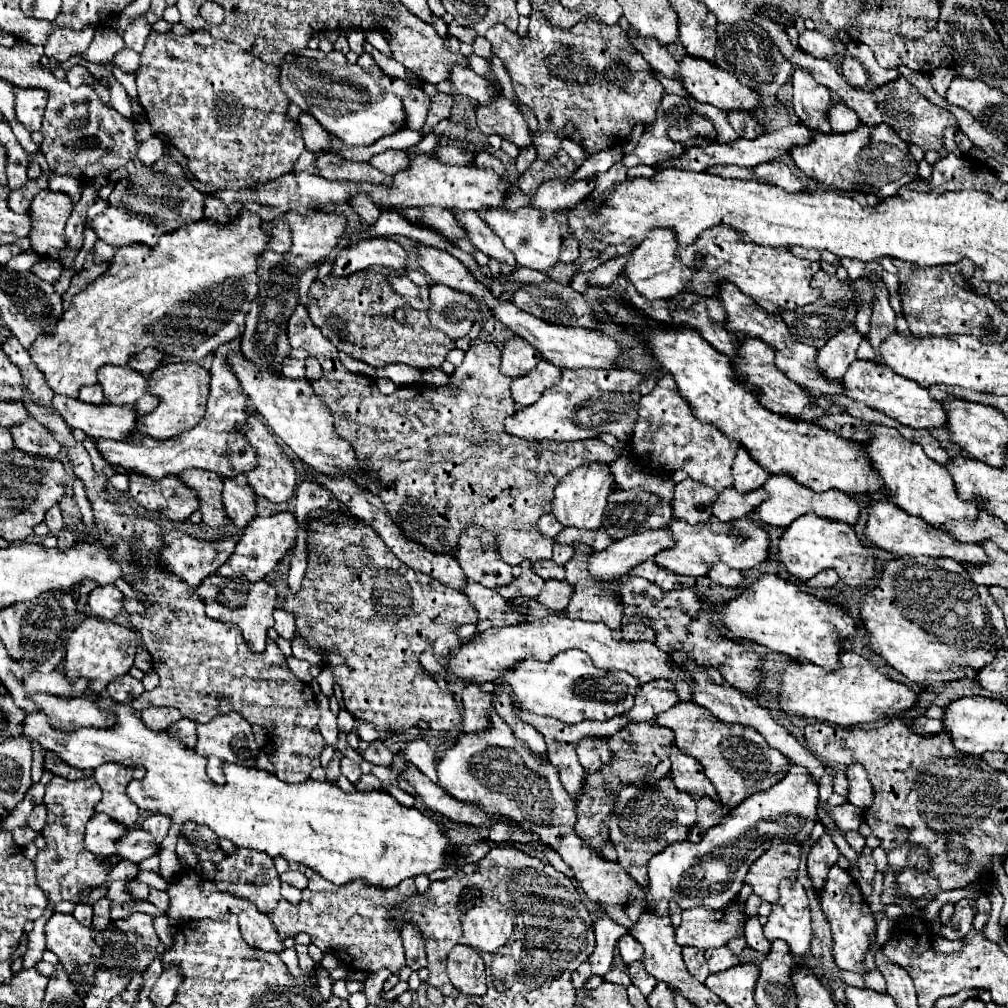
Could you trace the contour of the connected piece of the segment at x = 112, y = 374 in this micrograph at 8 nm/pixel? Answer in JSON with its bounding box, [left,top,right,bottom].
[99,366,159,416]

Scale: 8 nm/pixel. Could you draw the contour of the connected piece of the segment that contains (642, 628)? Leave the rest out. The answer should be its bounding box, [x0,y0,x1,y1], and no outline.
[621,622,655,642]

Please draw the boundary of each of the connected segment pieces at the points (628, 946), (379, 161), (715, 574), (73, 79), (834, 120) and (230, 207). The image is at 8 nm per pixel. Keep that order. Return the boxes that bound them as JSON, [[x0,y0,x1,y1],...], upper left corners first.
[[619,934,643,966],[369,150,411,176],[707,564,743,588],[67,66,93,86],[829,102,859,132],[205,196,243,222]]

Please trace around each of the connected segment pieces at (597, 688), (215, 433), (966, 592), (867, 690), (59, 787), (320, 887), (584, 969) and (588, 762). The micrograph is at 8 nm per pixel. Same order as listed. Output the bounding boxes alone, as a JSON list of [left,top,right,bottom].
[[497,650,641,724],[97,340,257,478],[861,556,1003,682],[781,652,919,728],[33,776,113,904],[269,874,405,974],[571,962,591,990],[577,738,613,772]]

